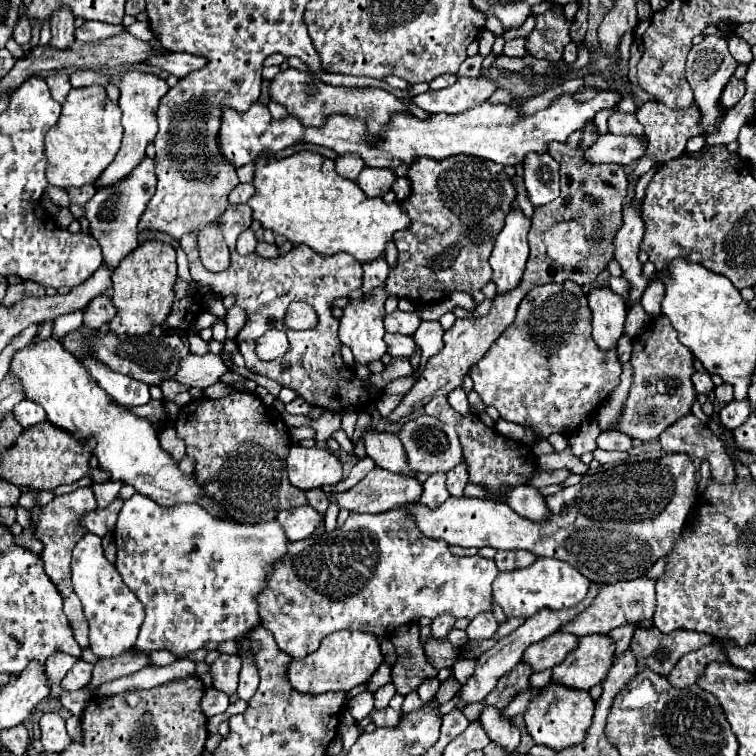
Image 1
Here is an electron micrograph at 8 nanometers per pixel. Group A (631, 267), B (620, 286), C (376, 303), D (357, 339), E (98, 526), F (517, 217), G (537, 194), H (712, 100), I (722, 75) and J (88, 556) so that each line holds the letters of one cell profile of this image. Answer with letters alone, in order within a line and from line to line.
A
B
C D
E
F
G
H I
J

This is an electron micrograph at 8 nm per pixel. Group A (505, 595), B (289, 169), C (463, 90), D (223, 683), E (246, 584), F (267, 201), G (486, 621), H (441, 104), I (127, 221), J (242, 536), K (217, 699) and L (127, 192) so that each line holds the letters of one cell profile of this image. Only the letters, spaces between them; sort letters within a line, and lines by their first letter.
A
B F
C H
D
E J
G
I L
K

